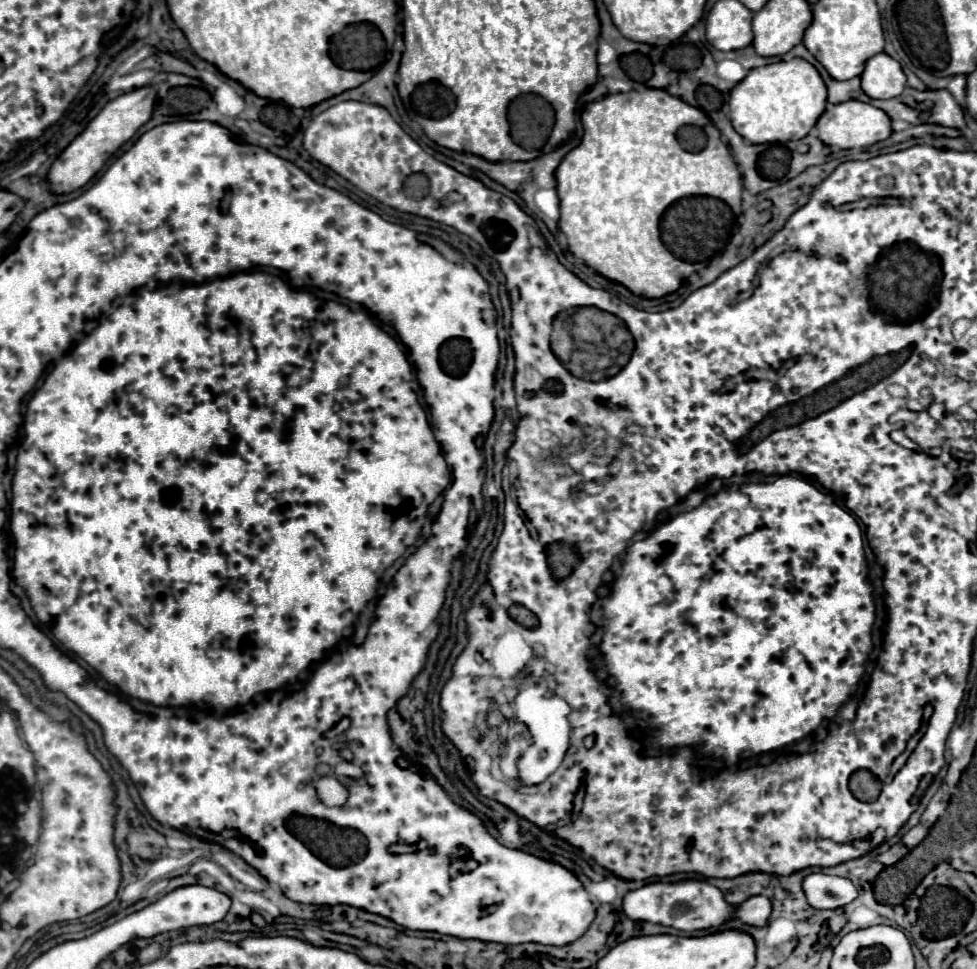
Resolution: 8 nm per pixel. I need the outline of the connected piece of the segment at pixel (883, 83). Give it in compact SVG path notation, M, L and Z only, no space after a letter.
M877 53L867 59L867 67L861 75L861 89L871 99L891 99L903 93L905 81L901 65L887 53Z

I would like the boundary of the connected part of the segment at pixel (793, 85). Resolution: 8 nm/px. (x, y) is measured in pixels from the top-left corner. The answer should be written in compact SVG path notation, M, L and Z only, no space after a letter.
M795 57L791 61L777 61L765 67L751 69L747 77L739 81L731 91L729 117L733 129L749 143L785 143L791 139L803 139L825 111L825 103L827 103L827 87L819 71L809 61Z

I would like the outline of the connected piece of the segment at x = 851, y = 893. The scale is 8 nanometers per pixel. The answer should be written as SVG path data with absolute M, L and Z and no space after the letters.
M825 873L807 875L803 879L803 891L815 909L837 909L857 897L857 889L849 879Z

